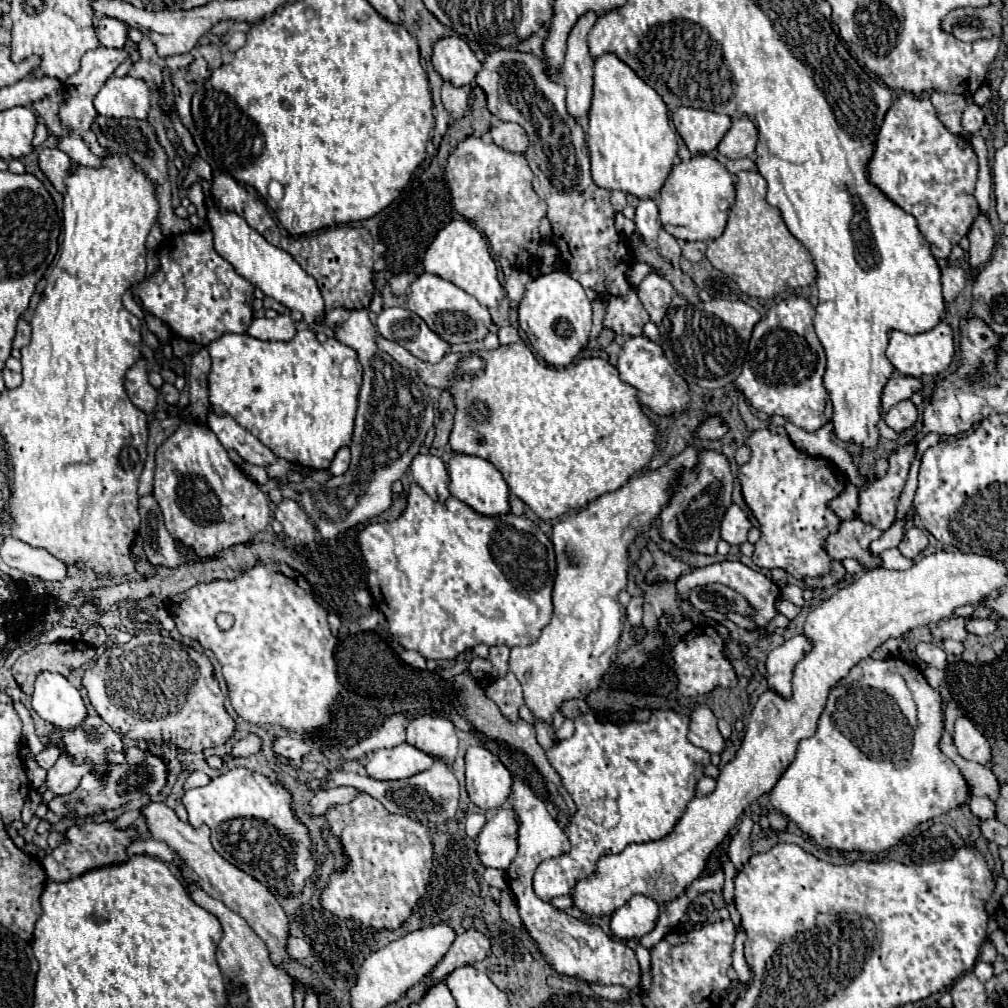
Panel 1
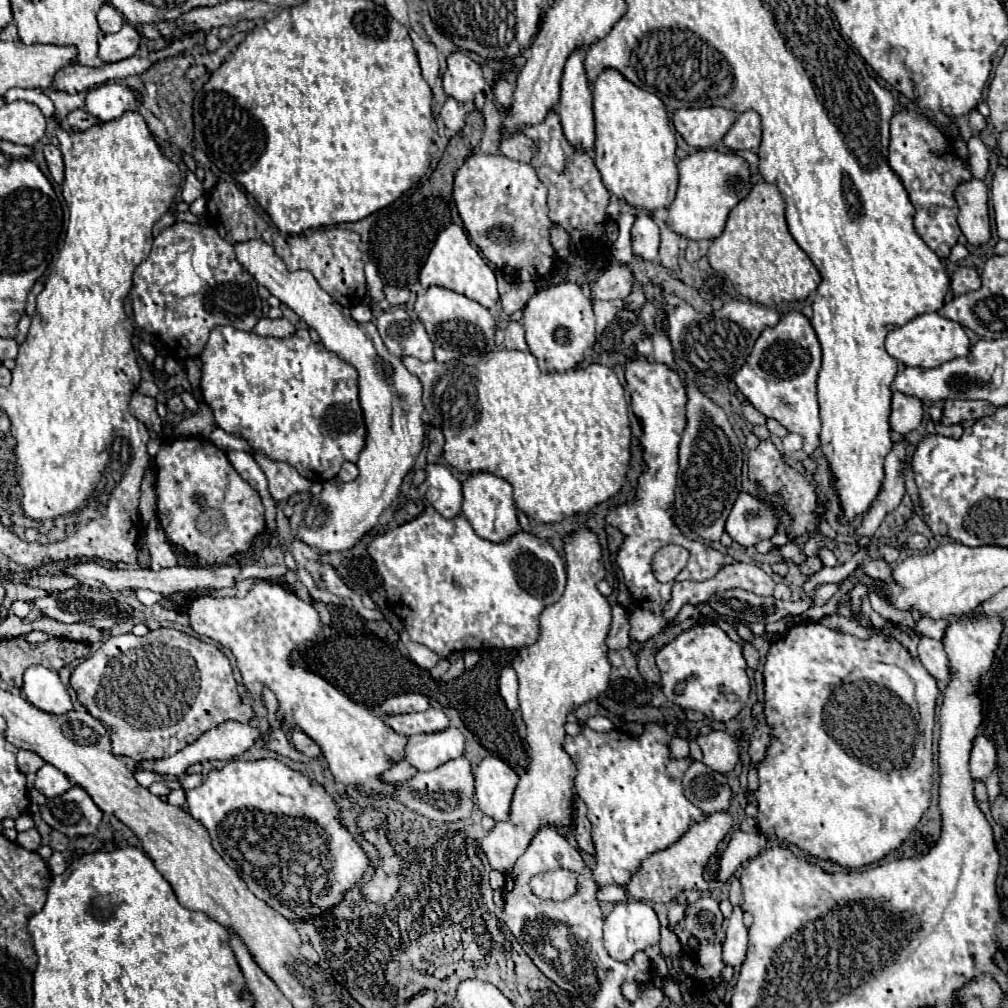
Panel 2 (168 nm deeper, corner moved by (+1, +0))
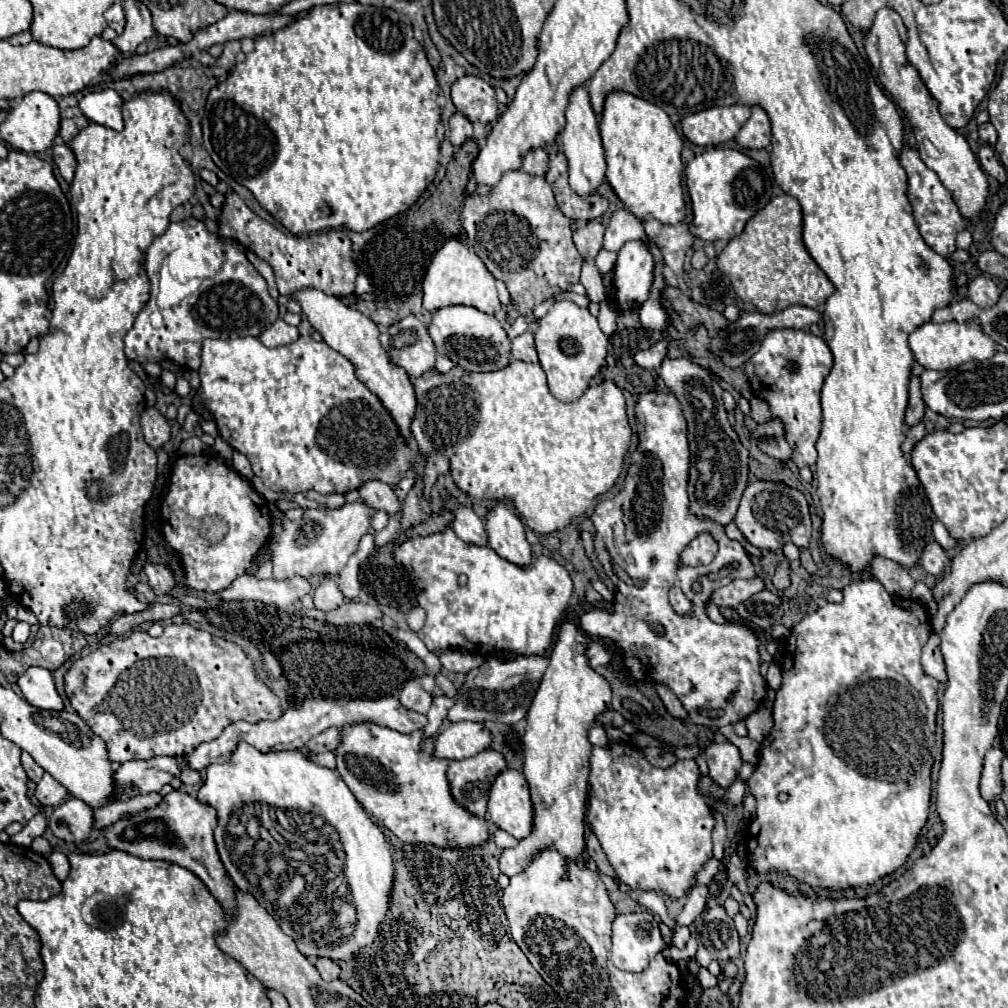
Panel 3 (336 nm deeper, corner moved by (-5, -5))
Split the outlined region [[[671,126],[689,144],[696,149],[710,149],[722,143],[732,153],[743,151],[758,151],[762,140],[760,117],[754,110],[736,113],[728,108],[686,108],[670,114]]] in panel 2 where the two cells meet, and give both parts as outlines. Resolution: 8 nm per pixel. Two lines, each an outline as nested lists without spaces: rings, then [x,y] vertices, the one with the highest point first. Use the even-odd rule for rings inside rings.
[[[686,108],[670,114],[671,126],[696,149],[710,149],[721,143],[733,127],[738,113],[728,108]]]
[[[754,110],[738,113],[736,122],[721,143],[732,153],[743,151],[758,151],[762,140],[762,126],[760,117]]]

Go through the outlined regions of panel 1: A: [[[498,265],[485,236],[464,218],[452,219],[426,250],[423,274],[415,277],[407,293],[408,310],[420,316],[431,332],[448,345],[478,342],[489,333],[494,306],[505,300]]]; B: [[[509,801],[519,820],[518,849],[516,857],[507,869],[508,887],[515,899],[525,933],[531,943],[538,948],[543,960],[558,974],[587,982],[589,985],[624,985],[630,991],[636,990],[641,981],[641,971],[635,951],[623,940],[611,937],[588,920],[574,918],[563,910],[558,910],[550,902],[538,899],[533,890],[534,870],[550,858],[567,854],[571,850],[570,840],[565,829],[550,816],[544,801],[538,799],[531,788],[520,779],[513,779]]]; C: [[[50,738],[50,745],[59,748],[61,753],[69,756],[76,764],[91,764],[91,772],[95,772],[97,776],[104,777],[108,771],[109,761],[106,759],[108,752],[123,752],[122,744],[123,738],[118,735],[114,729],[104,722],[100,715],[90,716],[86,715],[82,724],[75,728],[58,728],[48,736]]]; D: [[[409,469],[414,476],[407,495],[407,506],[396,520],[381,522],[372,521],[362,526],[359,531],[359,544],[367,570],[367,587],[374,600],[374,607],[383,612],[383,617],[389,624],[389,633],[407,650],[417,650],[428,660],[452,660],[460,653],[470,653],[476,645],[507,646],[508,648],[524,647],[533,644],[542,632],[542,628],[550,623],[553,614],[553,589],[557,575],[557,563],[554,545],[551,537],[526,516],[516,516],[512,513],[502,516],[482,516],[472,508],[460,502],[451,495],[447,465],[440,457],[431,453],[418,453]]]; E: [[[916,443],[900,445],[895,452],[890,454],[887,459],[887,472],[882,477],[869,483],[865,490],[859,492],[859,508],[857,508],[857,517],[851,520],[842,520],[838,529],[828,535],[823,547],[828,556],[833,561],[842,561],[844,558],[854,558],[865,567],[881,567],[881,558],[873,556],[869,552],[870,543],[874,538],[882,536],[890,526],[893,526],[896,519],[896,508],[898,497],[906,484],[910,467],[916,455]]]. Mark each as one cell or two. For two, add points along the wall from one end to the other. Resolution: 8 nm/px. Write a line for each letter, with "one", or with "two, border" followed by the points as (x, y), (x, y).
A: two, border (423, 273), (433, 273), (451, 281), (473, 295), (490, 311)
B: one
C: one
D: two, border (415, 483), (436, 501), (443, 501), (450, 495)
E: two, border (857, 517), (867, 523), (871, 523), (882, 532)

